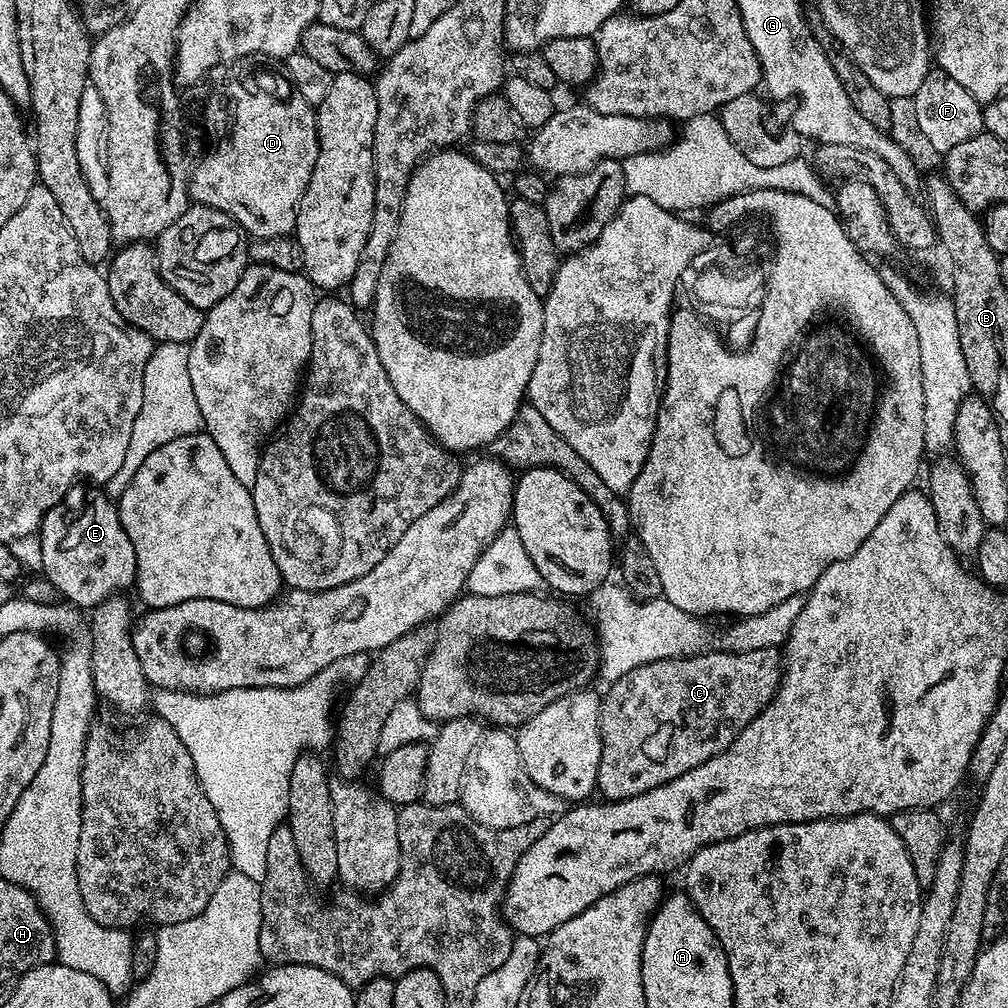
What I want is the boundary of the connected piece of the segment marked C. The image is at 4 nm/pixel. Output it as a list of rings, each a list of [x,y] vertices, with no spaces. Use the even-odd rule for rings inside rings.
[[[780,648],[766,650],[750,650],[749,652],[706,653],[703,656],[671,657],[668,660],[650,662],[648,665],[638,666],[622,678],[607,685],[608,693],[603,693],[600,701],[600,737],[602,738],[602,762],[598,766],[596,787],[599,795],[605,801],[625,800],[646,794],[682,774],[686,770],[694,770],[694,766],[702,766],[710,758],[724,752],[738,738],[740,731],[751,722],[759,712],[767,708],[768,703],[776,697],[780,688],[780,677],[784,674],[784,662]]]

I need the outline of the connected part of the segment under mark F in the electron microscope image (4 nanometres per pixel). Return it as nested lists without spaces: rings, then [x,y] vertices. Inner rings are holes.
[[[930,70],[926,78],[922,78],[922,86],[918,86],[910,104],[925,142],[937,154],[950,151],[958,146],[958,142],[966,142],[966,138],[974,138],[984,126],[984,108],[973,98],[970,90],[958,86],[958,82],[950,78],[950,74],[939,70]]]

